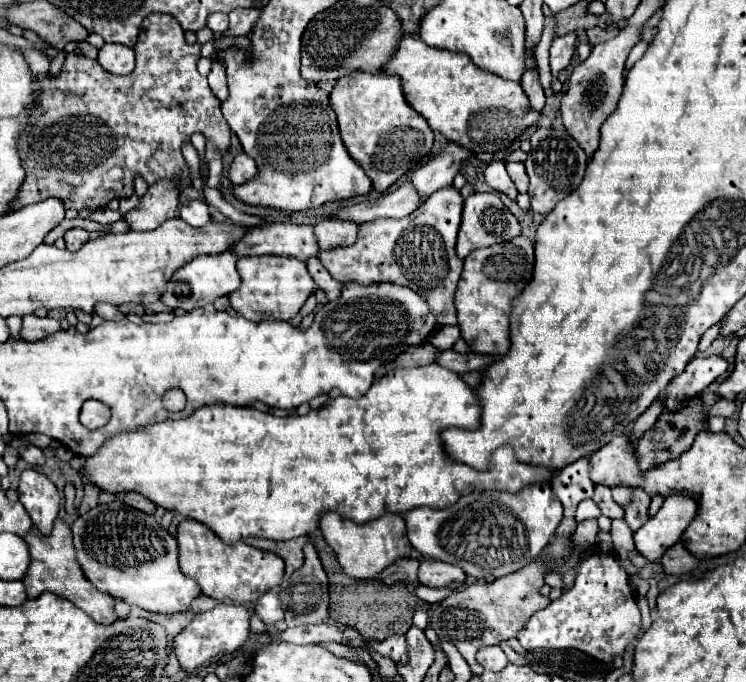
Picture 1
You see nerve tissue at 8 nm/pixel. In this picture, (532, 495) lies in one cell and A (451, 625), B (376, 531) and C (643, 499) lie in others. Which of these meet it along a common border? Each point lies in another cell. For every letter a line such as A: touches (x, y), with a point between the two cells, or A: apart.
A: touches (517, 570)
B: touches (406, 532)
C: apart

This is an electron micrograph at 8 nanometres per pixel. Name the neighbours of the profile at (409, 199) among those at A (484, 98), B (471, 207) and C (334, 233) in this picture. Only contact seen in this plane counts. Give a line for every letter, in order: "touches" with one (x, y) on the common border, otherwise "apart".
A: apart
B: apart
C: touches (344, 219)

